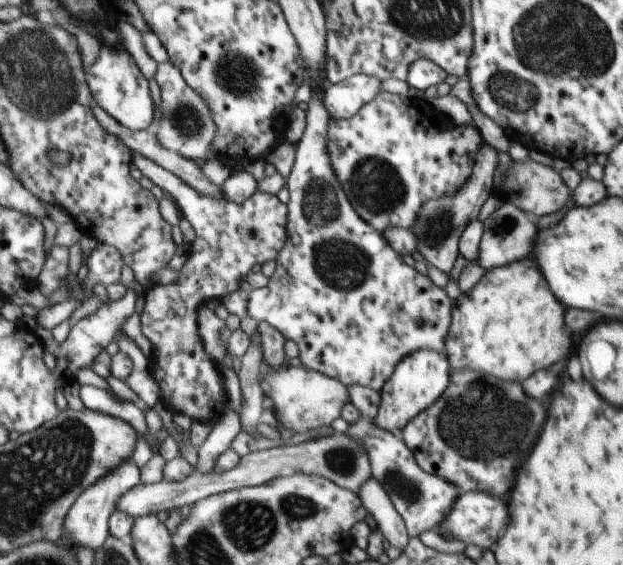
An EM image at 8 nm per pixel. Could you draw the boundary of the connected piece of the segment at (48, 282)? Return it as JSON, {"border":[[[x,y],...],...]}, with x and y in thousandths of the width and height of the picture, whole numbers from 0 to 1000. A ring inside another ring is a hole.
{"border":[[[85,432],[80,448],[72,453],[71,473],[67,473],[67,483],[61,487],[61,503],[58,504],[69,526],[82,522],[95,510],[98,496],[109,485],[108,464],[109,439],[104,434]]]}

